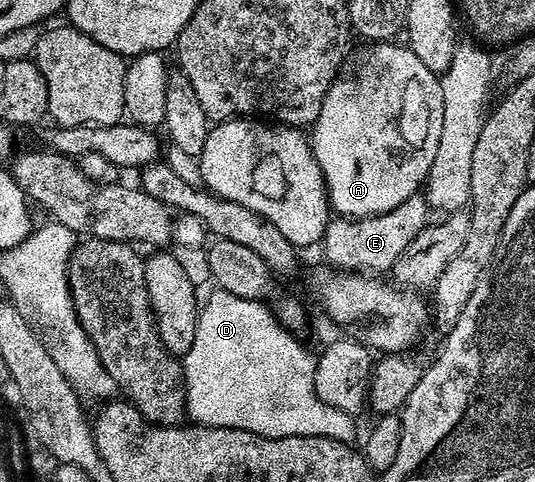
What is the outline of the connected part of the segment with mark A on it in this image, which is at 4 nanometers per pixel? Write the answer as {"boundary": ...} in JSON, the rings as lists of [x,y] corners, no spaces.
{"boundary":[[[376,41],[360,55],[356,68],[347,75],[341,74],[326,93],[326,101],[322,101],[322,113],[318,113],[316,122],[310,128],[312,152],[324,174],[324,183],[328,186],[328,201],[331,210],[337,216],[350,219],[365,219],[371,215],[385,215],[390,209],[402,205],[411,195],[417,194],[425,186],[430,165],[434,165],[434,157],[438,153],[438,137],[442,137],[442,89],[437,72],[426,69],[418,57],[406,45],[399,47],[396,41]]]}

